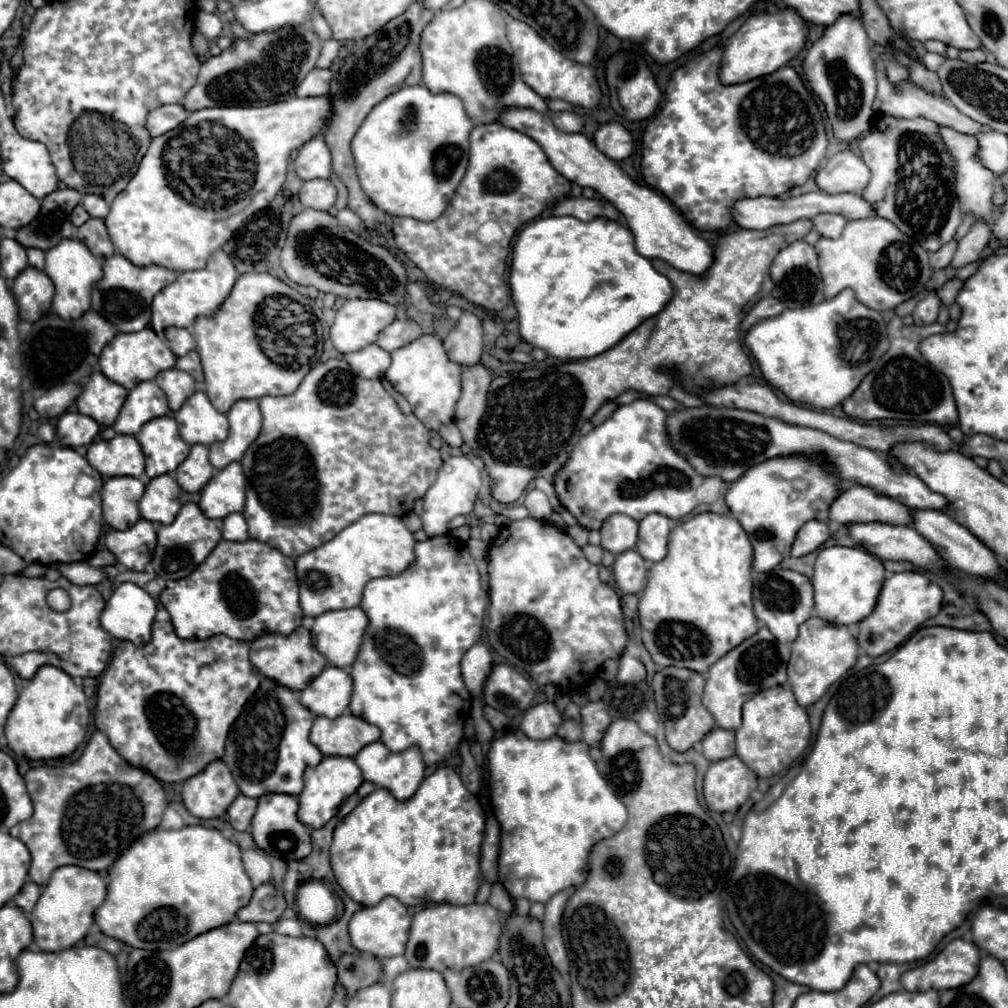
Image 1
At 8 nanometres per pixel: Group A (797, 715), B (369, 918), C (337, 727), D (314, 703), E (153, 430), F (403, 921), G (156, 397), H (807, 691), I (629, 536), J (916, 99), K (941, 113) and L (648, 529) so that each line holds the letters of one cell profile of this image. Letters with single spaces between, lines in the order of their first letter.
A
B F
C
D
E
G
H
I
J K
L

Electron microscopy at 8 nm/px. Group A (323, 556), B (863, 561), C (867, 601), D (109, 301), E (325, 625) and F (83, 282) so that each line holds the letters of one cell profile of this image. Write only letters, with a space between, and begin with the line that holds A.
A
B C
D
E
F

